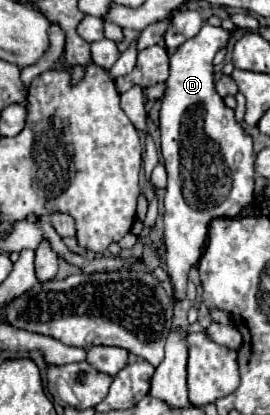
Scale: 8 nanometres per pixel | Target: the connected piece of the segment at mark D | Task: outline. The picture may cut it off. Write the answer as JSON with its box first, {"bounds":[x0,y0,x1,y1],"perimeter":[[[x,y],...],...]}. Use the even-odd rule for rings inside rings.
{"bounds":[160,22,254,298],"perimeter":[[[208,22],[198,36],[180,44],[170,56],[170,76],[166,80],[166,92],[160,108],[160,132],[162,132],[162,156],[168,172],[168,186],[164,196],[164,242],[168,274],[174,286],[174,298],[184,298],[188,270],[200,260],[208,238],[208,226],[214,218],[236,218],[254,198],[254,160],[252,136],[234,118],[234,110],[226,108],[222,96],[216,92],[214,82],[214,56],[226,46],[230,32],[214,28]]]}

